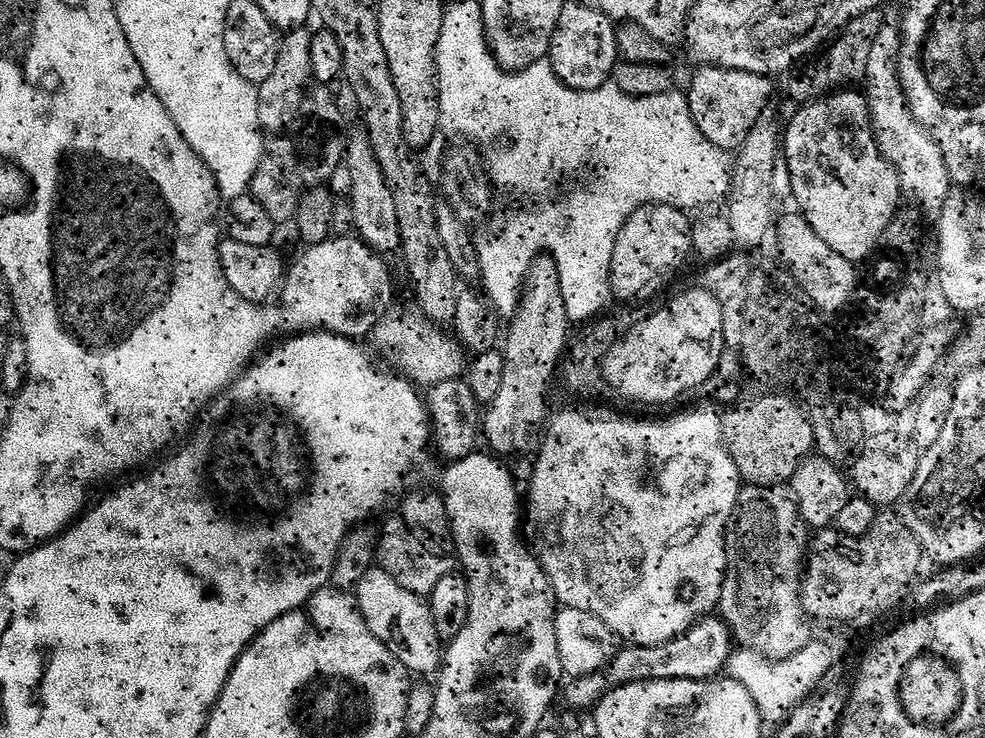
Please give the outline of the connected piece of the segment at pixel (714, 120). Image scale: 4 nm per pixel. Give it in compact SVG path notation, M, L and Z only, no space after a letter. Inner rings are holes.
M699 67L692 76L692 81L686 87L688 97L688 113L692 115L692 121L698 126L698 130L714 146L725 150L739 149L744 139L757 127L760 115L768 108L772 100L771 75L763 72L747 72L746 70L734 70L733 68Z

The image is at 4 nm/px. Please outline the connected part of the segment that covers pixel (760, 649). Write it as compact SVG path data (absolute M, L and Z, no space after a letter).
M745 483L736 495L736 505L728 526L724 530L724 549L728 567L720 591L718 615L725 624L731 639L741 648L749 648L769 660L786 660L810 642L809 617L800 601L802 573L806 568L809 529L800 518L796 502L784 486L765 486Z

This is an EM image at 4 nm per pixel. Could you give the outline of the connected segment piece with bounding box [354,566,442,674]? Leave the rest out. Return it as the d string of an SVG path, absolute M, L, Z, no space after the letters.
M379 566L364 569L354 585L354 599L366 626L412 674L435 673L442 660L442 641L434 628L432 611L423 595L411 592Z

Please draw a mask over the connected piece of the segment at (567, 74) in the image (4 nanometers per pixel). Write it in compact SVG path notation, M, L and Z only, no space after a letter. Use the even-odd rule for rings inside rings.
M579 2L561 3L556 28L548 43L546 59L556 79L565 87L578 90L597 88L613 75L618 61L614 21L606 14L590 6L582 6Z

